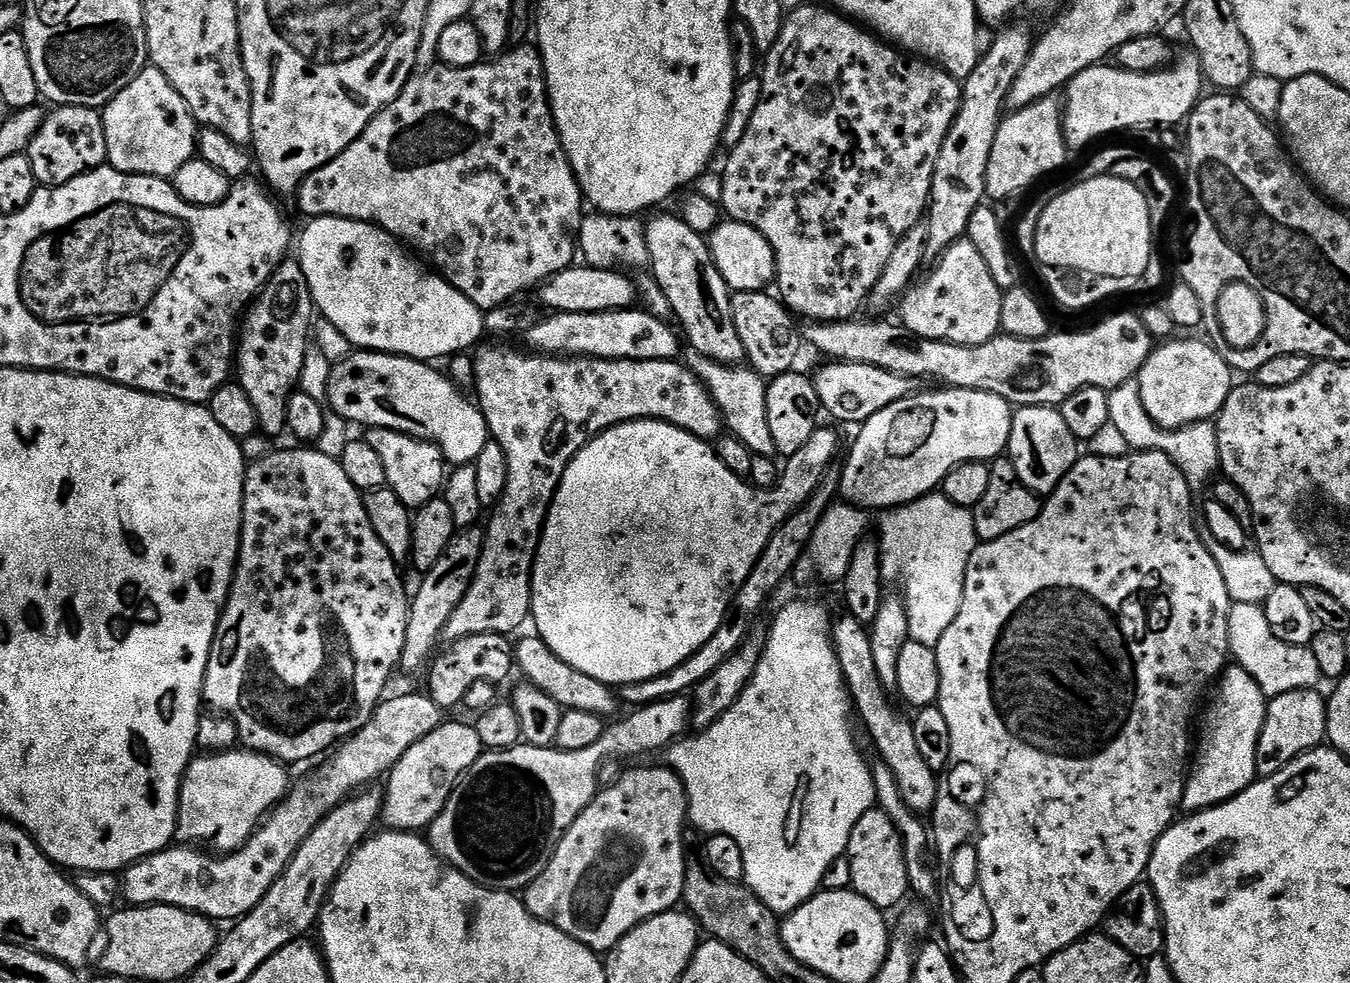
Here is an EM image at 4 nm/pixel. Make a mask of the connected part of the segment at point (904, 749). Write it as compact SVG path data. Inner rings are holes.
M842 614L832 620L830 635L855 715L864 723L873 746L880 751L879 759L893 774L902 801L906 802L906 806L912 812L931 813L942 787L941 781L938 779L937 772L930 766L926 766L922 753L918 750L911 719L907 715L904 717L892 705L893 697L885 691L878 678L878 669L874 667L874 654L870 651L868 628L858 618Z

